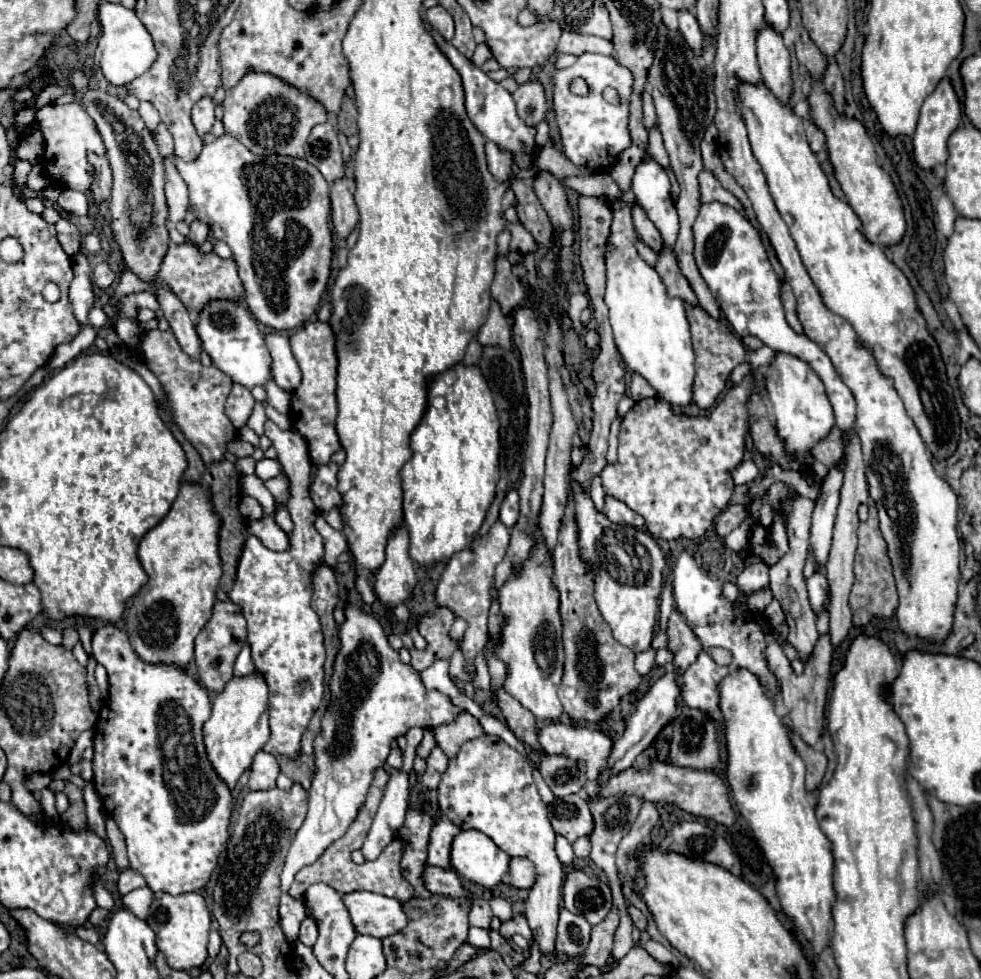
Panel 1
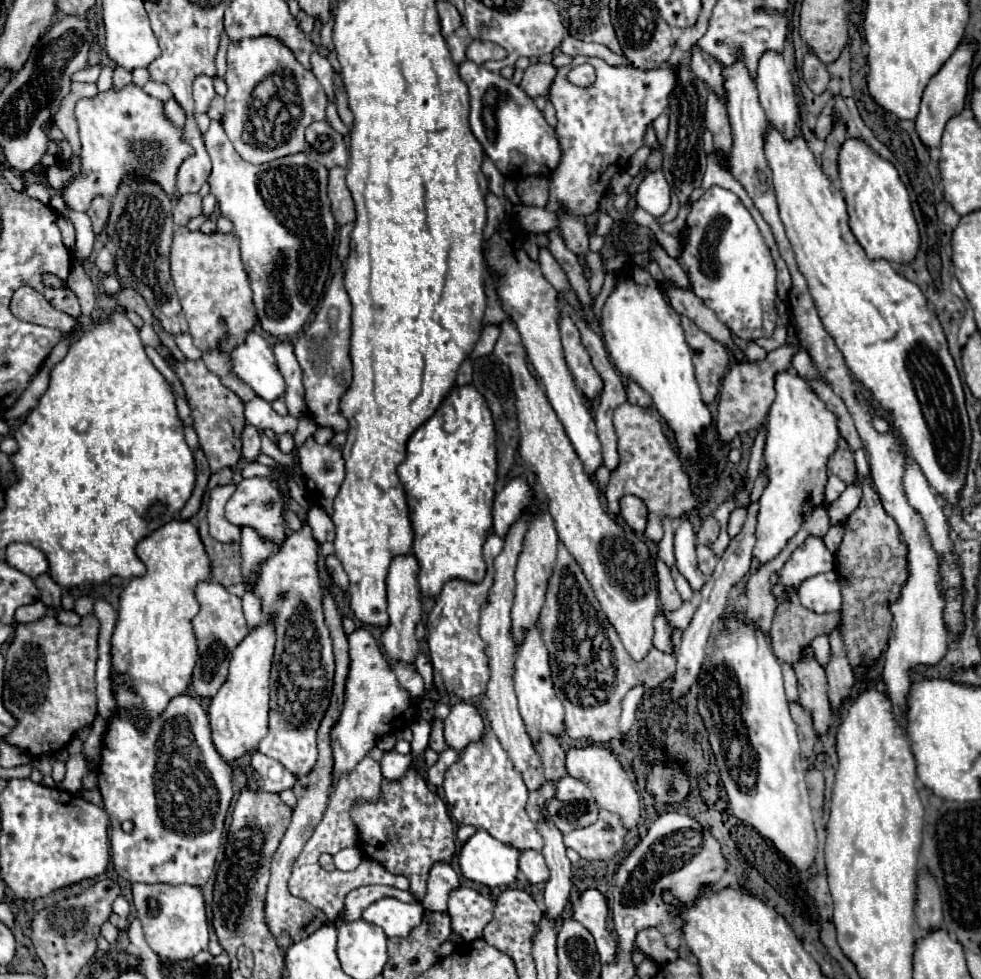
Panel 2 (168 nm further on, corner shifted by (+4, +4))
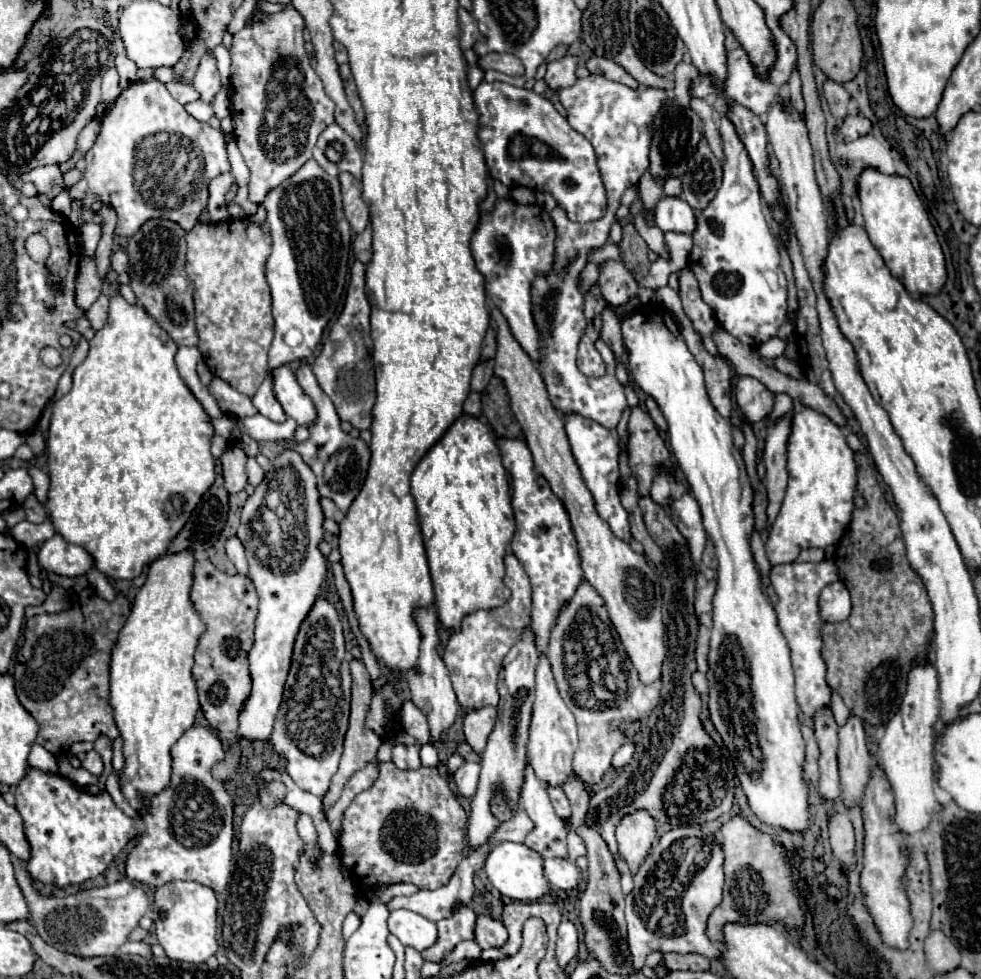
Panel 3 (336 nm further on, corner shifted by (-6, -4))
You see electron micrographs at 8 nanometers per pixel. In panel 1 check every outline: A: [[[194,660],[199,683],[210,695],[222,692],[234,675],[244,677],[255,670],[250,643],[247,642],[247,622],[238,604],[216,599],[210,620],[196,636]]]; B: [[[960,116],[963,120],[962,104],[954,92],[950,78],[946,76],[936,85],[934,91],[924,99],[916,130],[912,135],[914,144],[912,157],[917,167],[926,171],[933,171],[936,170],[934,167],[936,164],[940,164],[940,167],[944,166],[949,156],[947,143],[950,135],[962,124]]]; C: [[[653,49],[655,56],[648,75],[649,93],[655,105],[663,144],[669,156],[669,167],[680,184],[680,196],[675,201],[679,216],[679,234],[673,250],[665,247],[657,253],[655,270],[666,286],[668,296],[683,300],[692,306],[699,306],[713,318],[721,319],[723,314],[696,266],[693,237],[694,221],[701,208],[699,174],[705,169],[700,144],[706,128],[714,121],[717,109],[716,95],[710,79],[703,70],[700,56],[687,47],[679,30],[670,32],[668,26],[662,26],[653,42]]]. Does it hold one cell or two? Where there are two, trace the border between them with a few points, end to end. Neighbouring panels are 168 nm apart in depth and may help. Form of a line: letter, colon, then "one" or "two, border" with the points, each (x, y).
A: two, border (246, 640), (241, 646), (234, 662), (234, 674)
B: one
C: two, border (672, 250), (678, 267), (689, 283), (699, 305)

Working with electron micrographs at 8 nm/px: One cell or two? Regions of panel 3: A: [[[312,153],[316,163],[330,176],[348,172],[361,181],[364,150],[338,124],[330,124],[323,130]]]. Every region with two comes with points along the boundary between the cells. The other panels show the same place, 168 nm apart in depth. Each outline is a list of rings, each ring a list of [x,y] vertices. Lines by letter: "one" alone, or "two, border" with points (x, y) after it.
A: one

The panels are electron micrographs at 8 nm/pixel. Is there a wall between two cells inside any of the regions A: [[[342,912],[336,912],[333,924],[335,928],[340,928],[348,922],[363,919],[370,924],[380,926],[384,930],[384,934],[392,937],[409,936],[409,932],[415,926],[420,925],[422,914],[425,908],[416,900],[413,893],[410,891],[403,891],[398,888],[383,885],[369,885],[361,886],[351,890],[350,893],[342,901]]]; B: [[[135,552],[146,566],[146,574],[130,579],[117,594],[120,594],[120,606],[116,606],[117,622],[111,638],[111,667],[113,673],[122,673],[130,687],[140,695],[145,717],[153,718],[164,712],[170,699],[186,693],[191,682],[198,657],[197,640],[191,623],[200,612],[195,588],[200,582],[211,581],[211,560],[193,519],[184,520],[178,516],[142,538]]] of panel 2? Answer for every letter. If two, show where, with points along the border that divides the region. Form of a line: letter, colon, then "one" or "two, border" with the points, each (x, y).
A: two, border (416, 900), (406, 902), (390, 896), (381, 897), (375, 899), (360, 914), (361, 918)
B: one

